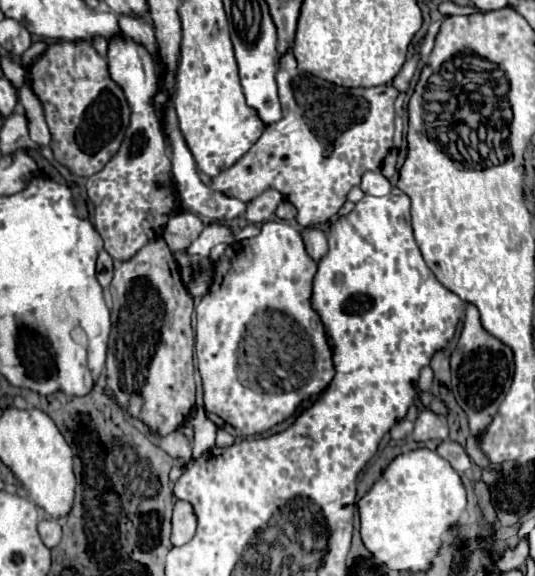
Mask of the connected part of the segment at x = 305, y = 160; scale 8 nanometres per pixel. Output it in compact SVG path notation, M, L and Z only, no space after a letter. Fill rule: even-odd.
M285 52L281 56L281 64L277 66L277 86L279 100L283 106L283 118L275 124L265 126L265 132L249 148L233 168L221 170L211 178L209 188L229 196L239 198L243 202L251 202L267 188L275 188L297 208L297 222L305 224L325 224L333 214L339 212L343 202L347 200L347 192L361 182L361 176L369 170L379 170L383 158L393 146L395 132L395 98L397 90L393 86L373 86L373 88L343 88L331 82L319 80L307 72L297 68L293 52Z

